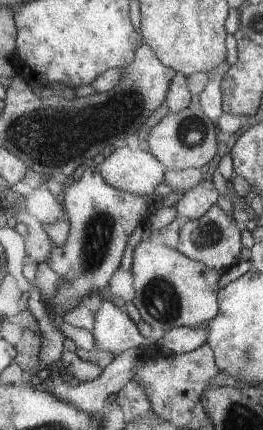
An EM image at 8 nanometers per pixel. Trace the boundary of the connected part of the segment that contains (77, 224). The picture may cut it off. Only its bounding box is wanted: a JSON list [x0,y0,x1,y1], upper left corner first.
[46,166,158,316]

